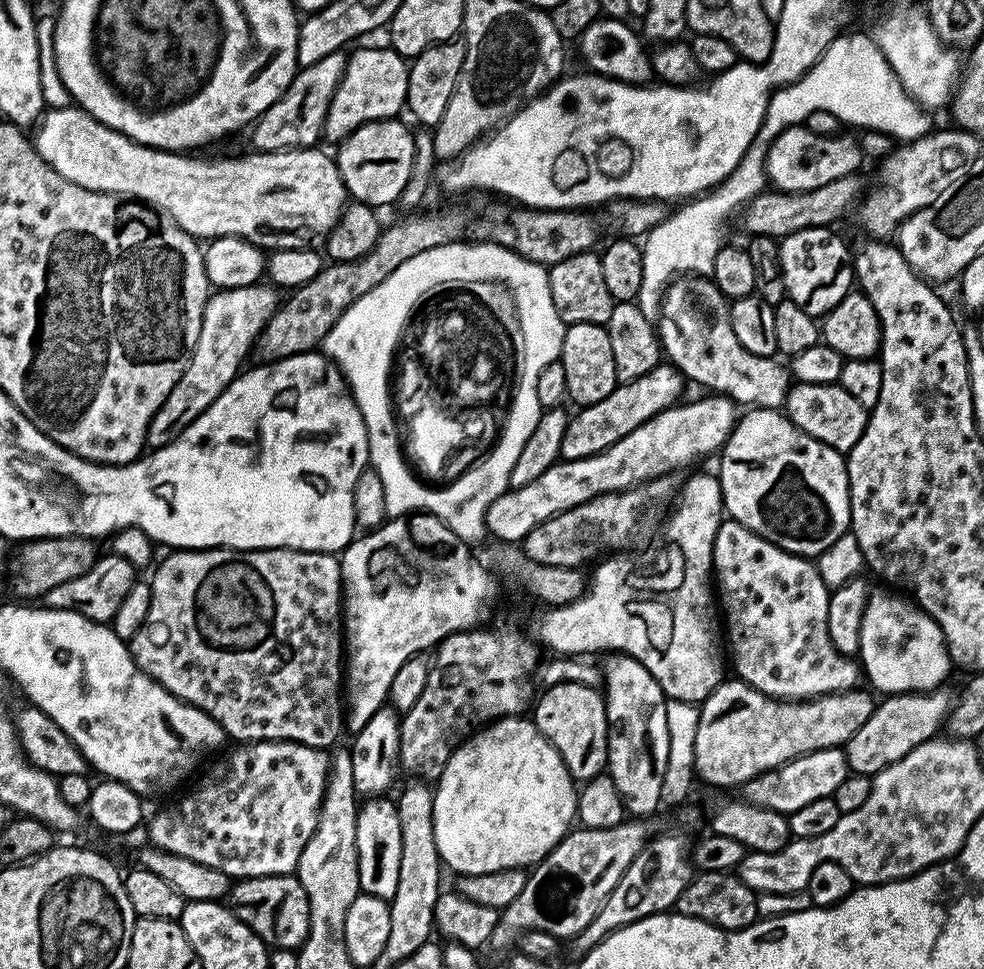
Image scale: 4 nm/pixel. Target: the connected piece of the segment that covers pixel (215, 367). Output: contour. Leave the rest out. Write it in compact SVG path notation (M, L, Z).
M261 282L250 286L222 288L209 295L204 311L202 330L198 330L198 346L194 346L194 354L190 358L182 378L178 378L178 386L174 386L174 390L170 390L170 398L166 398L166 402L162 402L158 414L154 414L148 427L147 447L149 449L161 448L174 442L174 438L178 438L178 434L182 434L182 430L186 430L186 426L190 426L190 422L194 422L194 418L201 416L214 402L214 398L218 398L218 394L222 394L222 390L226 390L226 386L230 386L232 379L241 371L240 363L243 362L244 355L253 349L266 322L277 310L278 296L276 300L276 293L278 293L277 289L271 283Z

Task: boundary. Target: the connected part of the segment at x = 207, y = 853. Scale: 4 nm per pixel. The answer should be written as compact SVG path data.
M257 740L244 742L233 752L225 751L220 761L201 778L193 792L188 792L173 808L160 812L152 821L149 819L148 836L151 847L161 848L170 854L182 854L182 858L191 858L194 862L202 862L202 866L214 866L214 870L222 870L227 876L233 878L247 878L250 876L286 876L297 871L302 850L310 841L319 822L320 807L323 804L324 791L327 786L330 756L323 748L311 748L295 744L289 740Z

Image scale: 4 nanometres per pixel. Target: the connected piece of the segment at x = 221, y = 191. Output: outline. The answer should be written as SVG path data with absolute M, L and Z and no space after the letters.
M79 106L49 107L35 125L34 143L38 155L62 178L95 192L109 192L131 198L174 221L191 236L207 242L218 236L237 236L265 250L313 248L323 245L330 230L344 213L350 197L335 159L319 147L287 148L285 152L258 152L252 156L232 156L229 160L195 160L195 155L147 148L136 144L126 134L99 124Z

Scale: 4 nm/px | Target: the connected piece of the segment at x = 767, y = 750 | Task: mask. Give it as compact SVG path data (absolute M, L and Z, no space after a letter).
M739 678L725 679L699 705L698 734L694 738L694 762L696 775L708 784L736 784L742 786L750 778L766 770L774 770L787 760L810 754L814 750L843 748L854 734L874 714L877 701L872 700L873 693L835 692L829 696L815 696L812 700L776 700L772 696L754 690Z

